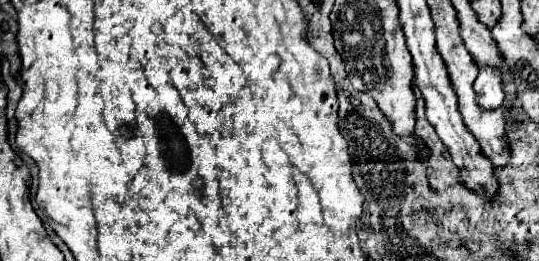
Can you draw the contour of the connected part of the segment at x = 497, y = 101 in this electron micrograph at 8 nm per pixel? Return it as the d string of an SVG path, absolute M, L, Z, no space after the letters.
M481 66L475 80L475 92L477 92L479 106L487 110L499 108L505 100L505 92L501 88L501 72L489 66Z

